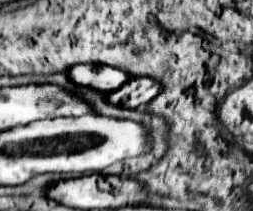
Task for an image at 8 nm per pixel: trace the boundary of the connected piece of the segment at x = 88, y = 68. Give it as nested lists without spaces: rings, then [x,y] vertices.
[[[76,64],[68,70],[70,82],[82,88],[92,88],[98,92],[110,92],[118,90],[122,84],[130,80],[128,74],[102,64]]]

